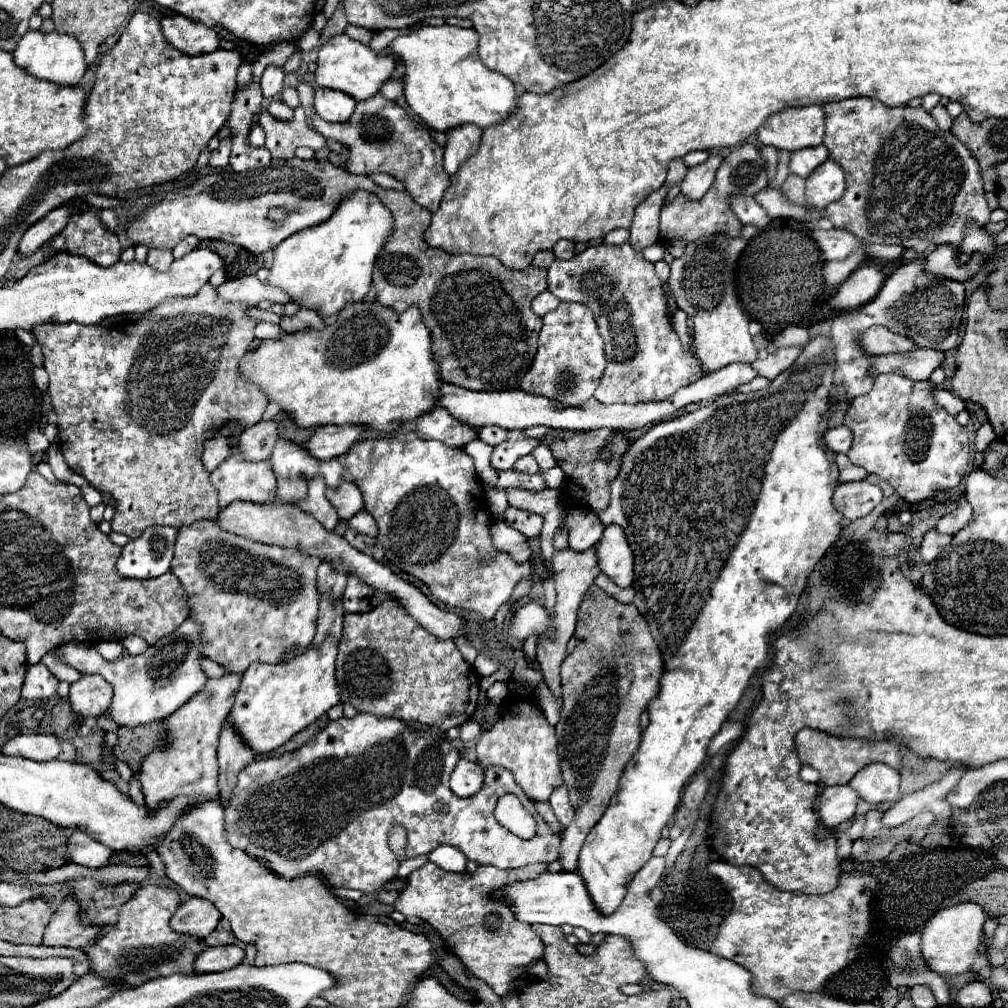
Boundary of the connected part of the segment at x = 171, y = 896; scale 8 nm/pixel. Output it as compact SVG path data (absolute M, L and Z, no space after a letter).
M153 884L141 886L133 900L121 908L117 924L105 930L89 946L93 972L109 978L109 982L125 982L127 986L139 986L141 982L175 972L193 974L193 960L203 950L203 946L199 940L175 934L169 928L169 920L177 906L179 894L175 890Z

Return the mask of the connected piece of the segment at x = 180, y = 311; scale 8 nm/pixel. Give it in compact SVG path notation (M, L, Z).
M205 284L201 292L189 298L167 298L161 302L161 306L149 310L143 314L139 322L125 322L125 324L115 324L115 326L81 326L77 322L69 324L41 324L35 326L31 332L35 334L35 342L41 344L43 348L43 358L45 358L45 370L49 372L49 396L53 402L53 408L57 412L57 428L59 428L59 448L63 452L65 462L69 464L71 470L81 474L89 486L93 486L99 492L111 494L115 500L115 518L111 522L115 532L127 534L131 540L141 536L141 532L149 526L173 526L173 528L183 528L189 524L195 524L199 520L213 520L219 514L217 506L217 490L209 482L209 472L201 464L201 454L203 454L203 444L213 438L213 434L223 428L229 420L239 420L245 426L253 426L261 420L265 408L267 408L267 398L241 378L239 374L239 360L245 356L245 352L251 350L255 342L254 330L257 323L251 320L245 310L249 306L241 304L231 304L231 302L221 302L215 286Z

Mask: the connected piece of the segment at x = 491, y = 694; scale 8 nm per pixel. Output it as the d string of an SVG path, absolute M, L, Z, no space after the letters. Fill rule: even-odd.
M495 682L489 692L487 692L487 698L495 704L503 704L503 700L507 698L508 688L506 682Z

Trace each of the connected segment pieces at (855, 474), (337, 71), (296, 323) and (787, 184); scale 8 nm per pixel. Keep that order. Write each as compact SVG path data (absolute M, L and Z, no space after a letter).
M837 454L837 466L839 466L839 482L859 482L859 480L865 480L867 478L867 470L863 470L861 466L855 466L847 454Z
M347 34L333 36L319 50L319 60L317 60L317 70L315 70L315 84L319 88L341 90L341 92L353 96L355 100L367 100L367 98L373 98L387 80L391 80L397 62L399 60L393 54L379 56L369 46L365 46L357 40L351 40Z
M299 308L299 312L291 318L283 318L281 320L281 326L285 330L289 330L289 334L297 332L297 330L309 330L309 328L317 328L317 330L323 330L325 328L325 322L313 312L313 310L305 310L305 308Z
M789 174L787 180L785 180L783 186L781 186L781 192L783 192L793 204L807 206L807 202L805 202L805 180L803 180L801 176Z

